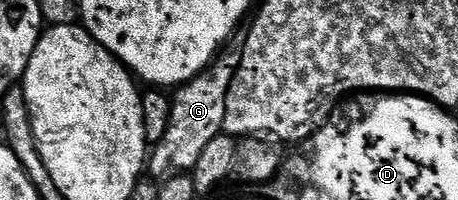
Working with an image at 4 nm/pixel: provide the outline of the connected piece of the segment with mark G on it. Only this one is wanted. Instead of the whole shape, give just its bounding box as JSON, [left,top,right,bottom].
[148,33,245,179]

